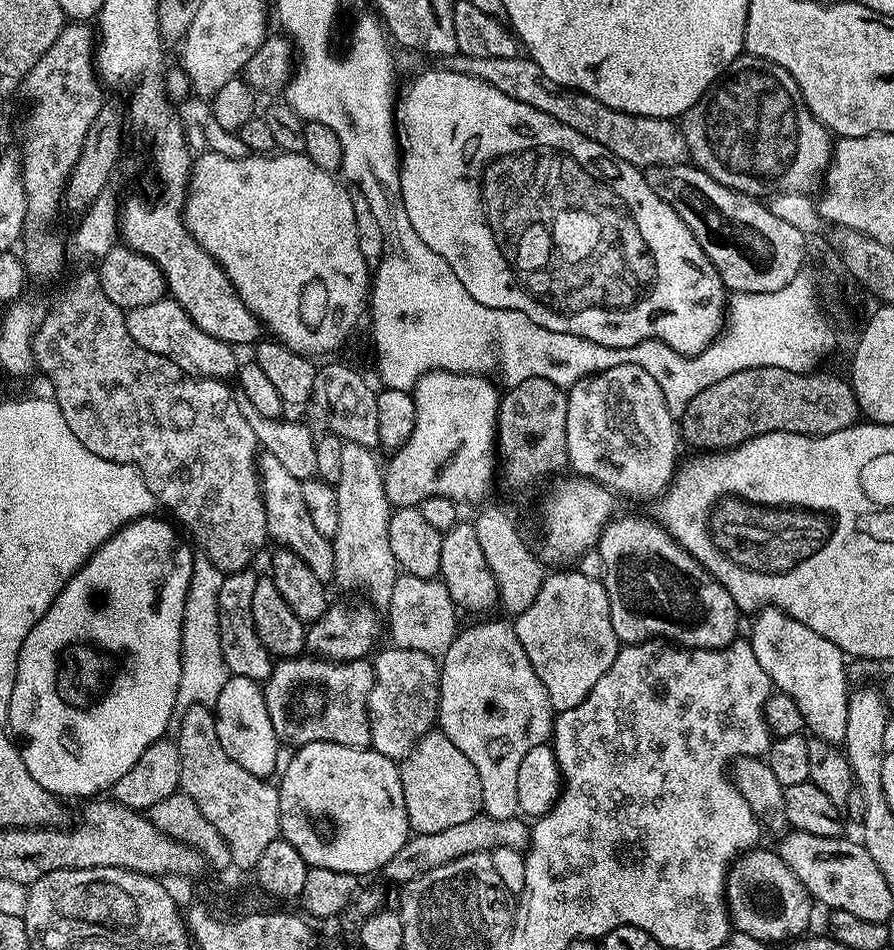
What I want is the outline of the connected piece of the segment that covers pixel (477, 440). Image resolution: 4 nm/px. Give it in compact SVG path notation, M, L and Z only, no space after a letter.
M428 372L411 389L416 417L410 438L391 453L392 461L383 469L386 498L393 509L414 508L431 496L450 498L457 502L469 500L476 504L488 496L492 475L498 472L496 415L500 409L501 393L484 374L462 372Z

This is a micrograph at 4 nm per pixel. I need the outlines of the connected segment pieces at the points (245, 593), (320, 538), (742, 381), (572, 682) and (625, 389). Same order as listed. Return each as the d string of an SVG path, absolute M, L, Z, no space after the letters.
M247 567L241 572L227 573L224 577L222 590L218 594L220 641L222 658L231 675L263 682L272 672L274 658L266 650L266 646L262 646L262 638L258 638L258 630L254 630L254 614L250 610L250 605L253 604L254 586L258 576L252 571L251 567Z
M264 452L258 460L258 471L260 473L260 493L264 496L264 509L268 515L268 535L282 548L288 548L298 554L318 574L318 578L328 582L336 575L334 566L334 550L329 537L318 534L314 522L310 522L310 514L306 511L302 499L301 480L290 478L290 474L278 463L274 454Z
M762 366L761 368L747 368L746 370L738 370L738 374L730 374L730 378L722 378L722 382L714 382L714 386L706 386L706 390L702 390L702 394L694 397L694 402L690 402L690 406L686 406L684 415L679 417L678 432L684 435L684 440L688 444L693 444L693 449L703 450L705 453L718 452L725 448L736 448L742 442L746 442L755 436L762 434L770 434L771 432L797 432L803 436L825 436L826 434L834 434L838 430L846 430L852 427L861 419L862 413L858 406L858 398L854 394L851 383L847 379L839 380L836 376L827 376L823 370L813 370L810 372L791 372L790 370L782 370L778 366Z
M568 570L553 571L556 572L553 576L552 573L545 575L534 602L514 620L518 642L549 691L550 702L557 713L578 706L578 702L588 697L598 678L602 678L602 674L614 666L614 658L622 647L622 641L614 634L614 622L610 622L610 602L603 583L584 572L564 571Z
M614 366L605 372L584 377L567 389L567 393L566 446L568 464L575 475L585 476L621 497L633 496L636 500L651 501L667 490L674 480L678 455L675 452L676 444L672 441L674 417L666 406L664 391L658 381L650 378L642 366Z

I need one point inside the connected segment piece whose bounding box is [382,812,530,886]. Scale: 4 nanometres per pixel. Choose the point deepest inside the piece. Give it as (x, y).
(421, 853)

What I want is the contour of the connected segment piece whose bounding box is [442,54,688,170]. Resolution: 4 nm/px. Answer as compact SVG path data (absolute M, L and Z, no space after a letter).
M457 54L443 57L442 64L443 67L458 74L466 74L486 82L494 86L494 90L502 90L502 94L526 106L534 106L534 110L542 110L542 114L550 114L550 118L590 138L596 143L597 149L633 164L635 168L643 170L655 164L679 164L688 156L684 136L672 120L635 116L622 110L614 110L598 102L598 98L590 98L585 92L552 84L550 78L546 78L546 74L542 74L542 70L538 70L538 66L527 55L517 54L510 58L474 58Z

